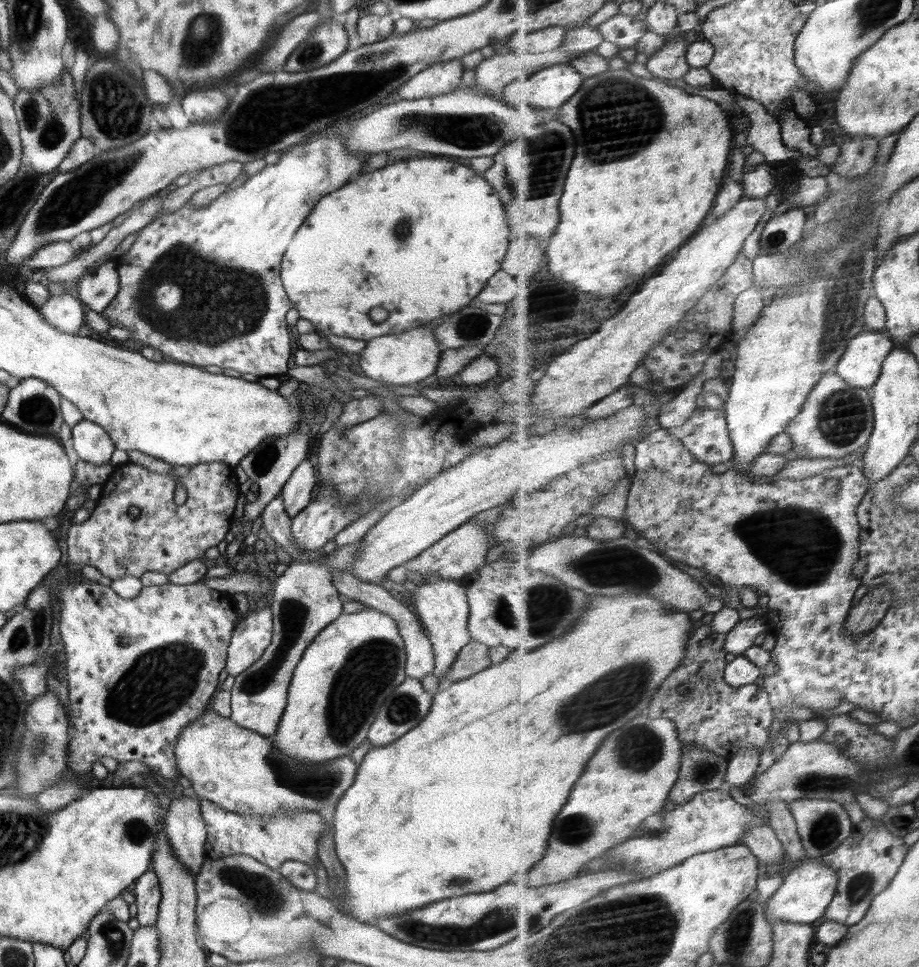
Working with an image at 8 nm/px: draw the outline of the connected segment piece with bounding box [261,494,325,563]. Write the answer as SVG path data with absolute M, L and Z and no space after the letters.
M278 494L274 499L266 503L266 507L261 513L263 527L284 551L290 555L293 561L302 563L314 563L325 558L325 554L321 551L314 550L308 552L301 550L294 543L294 535L291 531L291 518L283 507L282 494Z

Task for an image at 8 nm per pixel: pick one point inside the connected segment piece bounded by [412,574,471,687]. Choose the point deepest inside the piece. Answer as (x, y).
(442, 605)

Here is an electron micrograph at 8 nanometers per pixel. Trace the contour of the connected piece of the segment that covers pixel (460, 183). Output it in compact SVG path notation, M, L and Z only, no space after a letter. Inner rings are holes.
M444 156L436 158L410 158L388 164L380 170L374 170L370 174L360 176L360 182L345 184L342 188L332 191L318 199L318 202L312 207L310 215L304 220L304 223L298 227L294 237L286 247L284 258L281 260L281 280L287 295L289 296L292 308L298 310L300 318L310 320L316 328L320 328L326 336L336 334L336 336L348 336L356 340L365 340L368 342L374 336L386 336L386 334L398 334L405 330L418 328L426 325L434 318L454 314L457 310L468 305L476 295L485 287L488 279L501 269L502 260L507 253L509 241L512 237L508 225L506 209L496 192L496 189L484 179L482 174L476 174L473 169L464 164L451 161ZM374 306L386 308L388 320L374 324L368 318L368 312Z

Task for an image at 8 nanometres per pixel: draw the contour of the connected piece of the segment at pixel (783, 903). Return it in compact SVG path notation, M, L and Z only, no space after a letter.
M810 859L794 866L786 877L786 883L773 895L765 906L765 912L770 922L812 924L824 917L832 907L842 876L830 864L824 864L820 859Z

